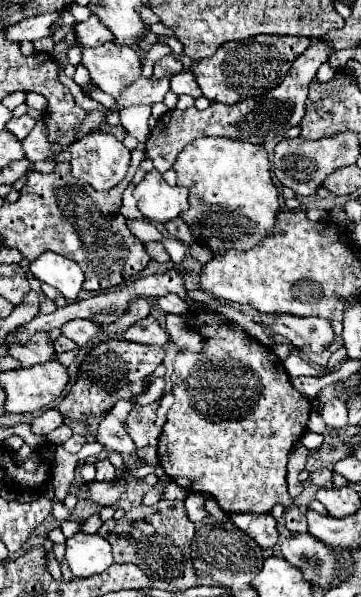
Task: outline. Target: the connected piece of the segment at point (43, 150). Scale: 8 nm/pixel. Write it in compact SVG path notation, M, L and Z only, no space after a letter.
M39 119L35 123L35 127L31 129L31 133L23 139L23 151L25 151L25 157L31 159L31 161L69 161L69 151L63 151L59 155L55 155L49 147L49 141L47 141L47 127L43 123L43 119Z

